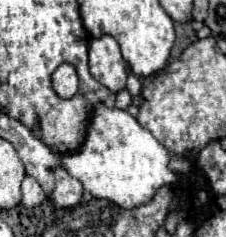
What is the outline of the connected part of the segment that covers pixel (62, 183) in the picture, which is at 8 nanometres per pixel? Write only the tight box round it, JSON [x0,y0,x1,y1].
[50,167,84,207]

